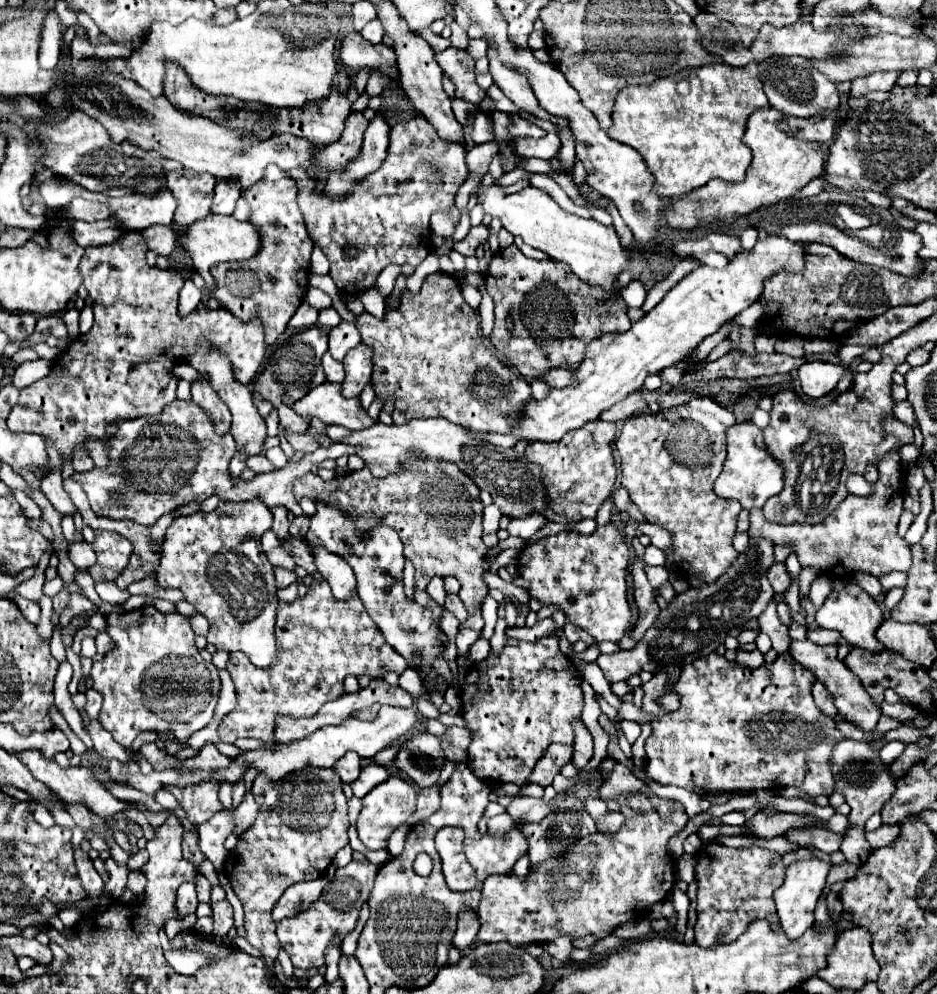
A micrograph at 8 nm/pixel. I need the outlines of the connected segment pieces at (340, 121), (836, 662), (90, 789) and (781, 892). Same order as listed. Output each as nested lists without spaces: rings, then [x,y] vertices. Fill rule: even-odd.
[[[333,92],[323,102],[311,104],[303,110],[287,108],[287,112],[291,116],[291,134],[305,138],[313,146],[327,146],[341,136],[351,104],[343,94]]]
[[[793,640],[791,642],[791,650],[789,654],[799,662],[803,664],[805,668],[809,668],[817,678],[819,682],[825,684],[825,688],[829,690],[829,694],[833,696],[835,700],[835,706],[839,710],[841,716],[845,716],[847,720],[855,722],[861,730],[875,730],[879,718],[881,718],[881,710],[871,702],[869,694],[863,690],[863,686],[859,684],[859,680],[847,670],[847,666],[837,658],[837,646],[819,646],[819,644],[813,644],[811,640]]]
[[[23,750],[23,754],[17,754],[17,758],[27,766],[27,770],[31,770],[33,778],[47,784],[55,794],[61,796],[63,802],[79,802],[79,804],[85,804],[91,812],[95,812],[97,816],[101,816],[105,820],[106,826],[112,833],[114,840],[123,850],[130,850],[131,846],[127,835],[123,832],[115,830],[109,823],[107,818],[119,810],[113,810],[113,804],[115,803],[126,803],[125,801],[118,800],[105,788],[101,786],[85,766],[69,766],[69,768],[61,768],[55,760],[47,760],[43,758],[43,754],[39,754],[39,750]]]
[[[819,858],[797,860],[787,866],[785,884],[779,890],[775,890],[775,904],[777,904],[777,916],[781,920],[781,926],[789,938],[801,938],[803,932],[813,926],[813,922],[815,922],[813,910],[825,888],[829,868],[831,868],[831,864],[825,860],[819,860]]]

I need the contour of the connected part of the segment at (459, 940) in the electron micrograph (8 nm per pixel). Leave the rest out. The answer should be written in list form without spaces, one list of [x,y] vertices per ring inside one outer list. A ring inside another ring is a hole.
[[[463,910],[463,914],[459,914],[459,924],[457,924],[457,932],[453,938],[453,946],[457,946],[459,950],[469,948],[479,932],[479,918],[475,910]]]

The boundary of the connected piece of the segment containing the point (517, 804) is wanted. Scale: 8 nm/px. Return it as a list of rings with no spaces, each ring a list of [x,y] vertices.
[[[517,796],[507,806],[507,814],[515,822],[541,822],[545,814],[549,814],[549,806],[541,798]]]

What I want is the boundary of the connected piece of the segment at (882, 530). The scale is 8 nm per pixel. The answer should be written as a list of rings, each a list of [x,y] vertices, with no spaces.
[[[891,450],[887,458],[877,464],[879,478],[871,484],[871,494],[867,498],[847,496],[833,514],[829,514],[819,524],[773,524],[767,522],[761,508],[751,510],[751,528],[749,536],[771,538],[775,544],[793,542],[795,554],[799,556],[801,566],[817,566],[821,570],[833,570],[837,566],[847,572],[869,572],[881,576],[892,571],[907,572],[912,564],[911,546],[907,540],[897,534],[899,516],[903,514],[905,498],[905,468],[901,466],[899,450]]]

